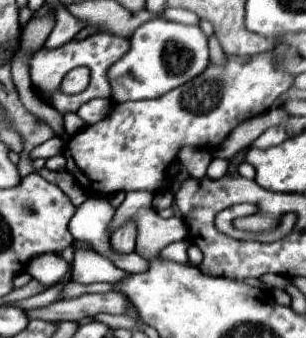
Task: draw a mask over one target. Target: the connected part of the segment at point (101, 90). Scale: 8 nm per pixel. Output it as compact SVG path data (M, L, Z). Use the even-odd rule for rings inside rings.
M94 33L94 35L88 35L86 39L72 39L56 49L42 47L28 57L32 87L36 89L38 97L48 101L60 115L76 113L90 99L96 99L96 97L108 99L112 95L112 87L108 83L108 67L112 63L116 63L128 49L130 49L130 39L122 39L120 35L110 35L110 33ZM74 67L88 67L90 69L90 83L82 93L66 95L60 91L60 83L66 77L66 73L72 71Z

